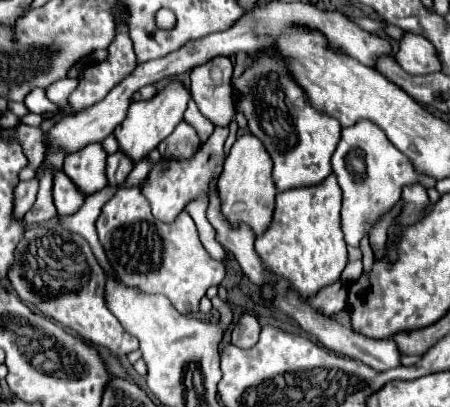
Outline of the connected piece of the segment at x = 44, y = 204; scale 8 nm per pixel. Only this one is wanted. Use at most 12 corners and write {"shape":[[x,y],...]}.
{"shape":[[53,174],[39,180],[39,194],[33,208],[23,216],[27,226],[57,216],[51,200]]}

